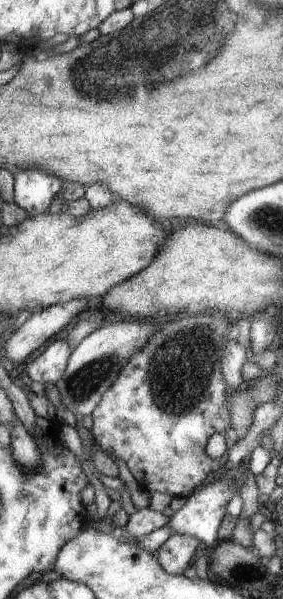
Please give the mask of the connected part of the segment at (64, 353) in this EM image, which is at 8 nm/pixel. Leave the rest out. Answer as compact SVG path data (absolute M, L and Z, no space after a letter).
M66 338L51 342L42 354L27 365L28 376L32 381L55 384L63 376L72 350Z

